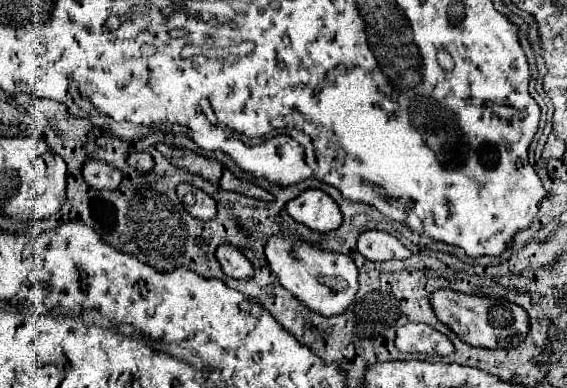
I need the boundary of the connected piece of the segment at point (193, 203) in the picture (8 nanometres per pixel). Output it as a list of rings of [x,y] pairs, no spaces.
[[[187,182],[179,184],[177,186],[177,196],[183,202],[185,210],[195,218],[211,220],[217,214],[217,206],[215,206],[213,198],[193,184],[187,184]]]

